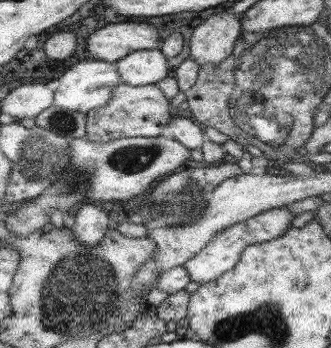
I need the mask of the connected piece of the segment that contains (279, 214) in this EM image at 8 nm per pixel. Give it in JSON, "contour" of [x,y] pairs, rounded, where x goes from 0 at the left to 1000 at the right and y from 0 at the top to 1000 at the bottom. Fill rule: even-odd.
{"contour":[[[849,595],[792,609],[785,618],[764,621],[758,629],[686,655],[674,670],[653,675],[613,721],[601,721],[601,730],[592,730],[556,759],[577,805],[619,816],[662,802],[662,793],[698,776],[725,753],[728,733],[737,730],[746,710],[825,693],[843,678],[855,678],[858,667],[879,655],[876,647],[888,624],[864,595]]]}

